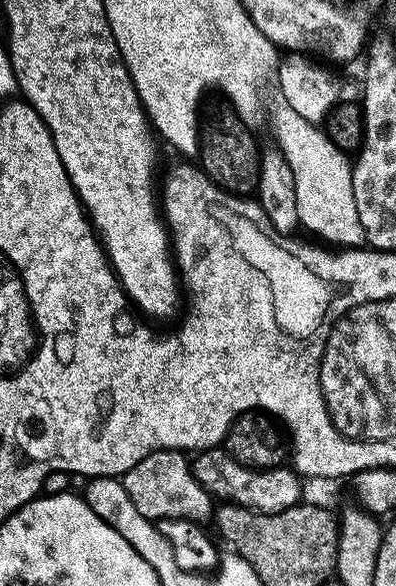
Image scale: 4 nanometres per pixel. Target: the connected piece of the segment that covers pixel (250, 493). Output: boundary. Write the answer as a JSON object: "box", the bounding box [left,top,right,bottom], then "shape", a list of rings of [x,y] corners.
{"box":[192,446,304,515],"shape":[[[221,446],[212,447],[209,451],[197,452],[192,466],[196,481],[200,481],[202,488],[223,504],[234,503],[244,509],[275,515],[276,513],[284,513],[303,502],[304,480],[293,469],[253,471],[240,465],[240,461],[233,459]]]}

